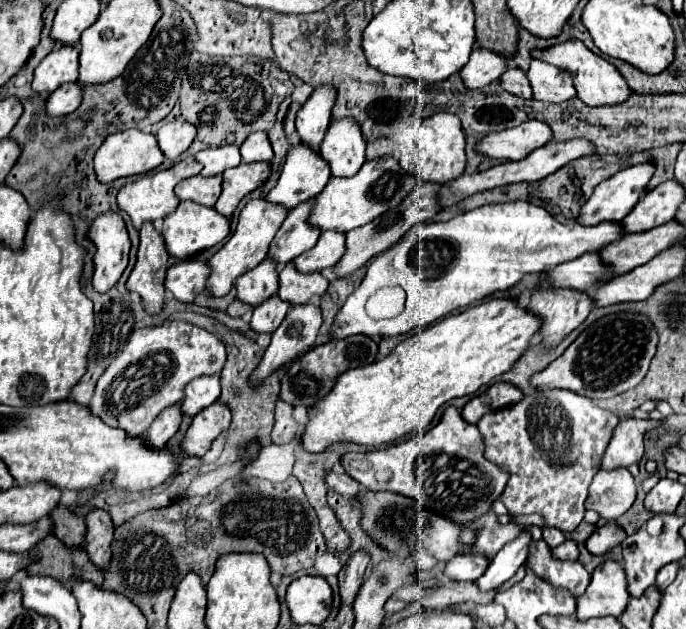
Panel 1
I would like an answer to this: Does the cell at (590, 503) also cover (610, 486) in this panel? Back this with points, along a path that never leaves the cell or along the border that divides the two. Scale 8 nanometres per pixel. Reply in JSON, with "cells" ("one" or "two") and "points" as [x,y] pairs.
{"cells":"one","points":[[593,495]]}

